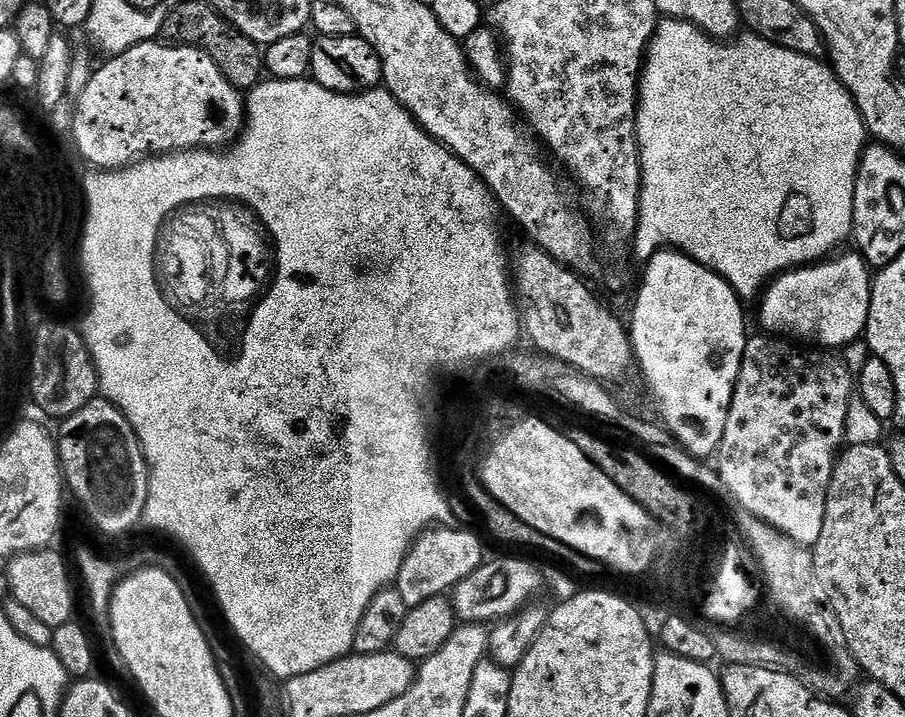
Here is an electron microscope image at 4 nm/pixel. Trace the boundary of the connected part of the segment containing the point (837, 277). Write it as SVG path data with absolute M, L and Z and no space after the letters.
M843 252L775 277L763 289L759 301L760 324L765 328L761 329L820 350L836 350L832 348L844 348L856 339L859 341L868 325L874 276L859 252Z

